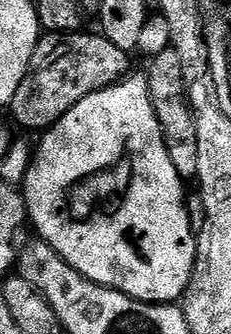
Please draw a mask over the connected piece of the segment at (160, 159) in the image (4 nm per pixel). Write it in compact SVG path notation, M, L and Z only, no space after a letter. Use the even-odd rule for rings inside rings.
M131 73L117 85L109 86L106 90L96 91L86 99L80 100L39 138L42 139L39 140L38 146L36 142L36 149L33 151L24 183L28 222L31 227L35 226L38 229L37 237L50 245L68 265L76 268L76 272L80 272L89 282L95 282L97 286L107 286L110 290L118 290L121 294L127 294L130 298L141 302L177 303L185 295L190 283L190 277L194 271L194 261L198 255L198 244L196 231L190 227L186 211L187 191L182 190L184 180L176 172L172 159L168 157L168 148L164 144L160 120L156 120L156 112L152 108L145 73Z

